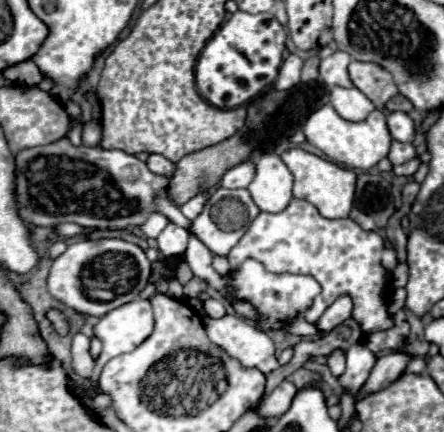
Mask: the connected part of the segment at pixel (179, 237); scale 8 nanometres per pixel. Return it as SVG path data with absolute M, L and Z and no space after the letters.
M170 223L160 235L158 235L158 249L160 253L170 259L170 257L182 257L186 253L190 233L184 227L178 227Z

